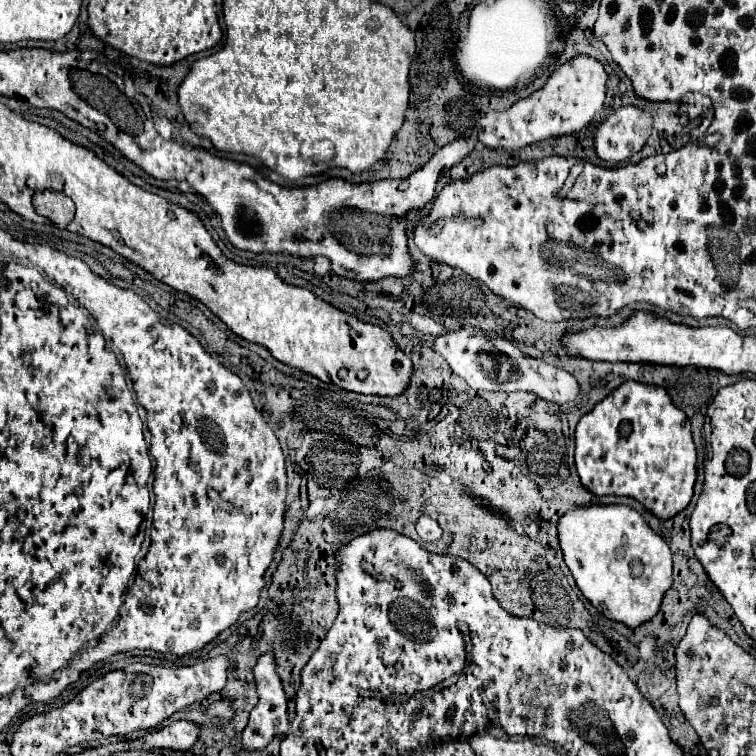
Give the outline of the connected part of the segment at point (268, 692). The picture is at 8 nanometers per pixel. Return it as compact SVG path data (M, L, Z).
M267 652L265 656L259 658L259 662L257 662L253 674L255 674L255 682L257 682L259 702L257 702L257 706L251 710L249 724L247 724L247 728L243 730L243 734L241 734L241 746L245 746L245 750L249 750L249 752L265 750L267 744L269 744L275 736L281 736L281 734L287 734L287 732L289 732L287 698L285 698L281 680L279 680L279 676L277 676L277 672L275 672L273 652Z

